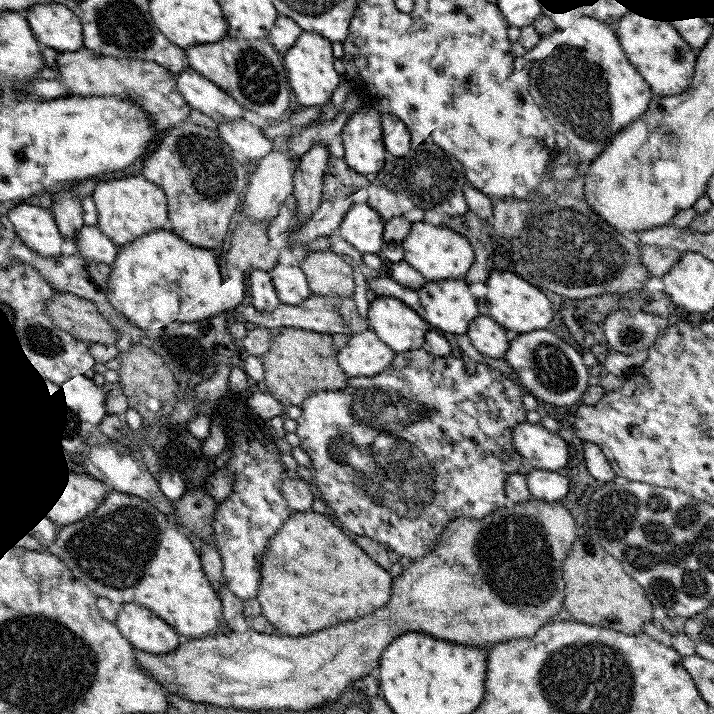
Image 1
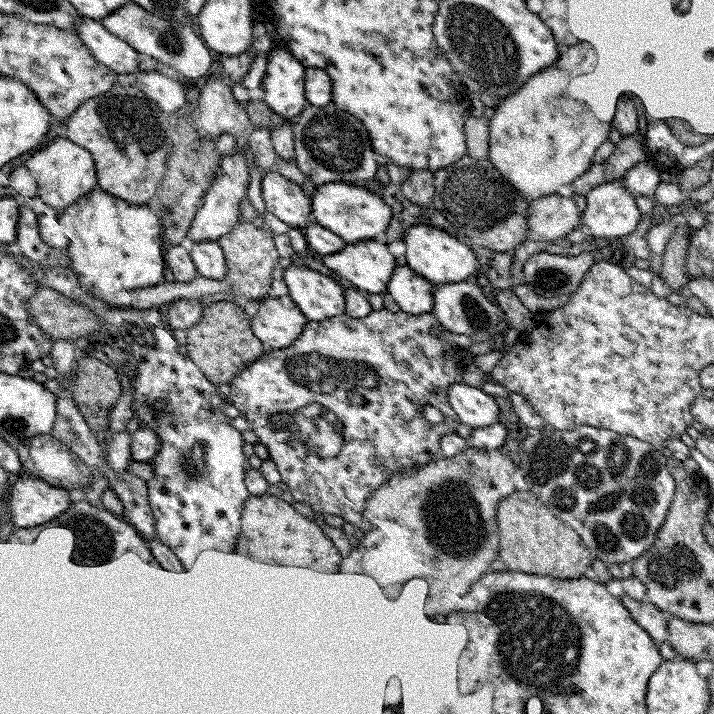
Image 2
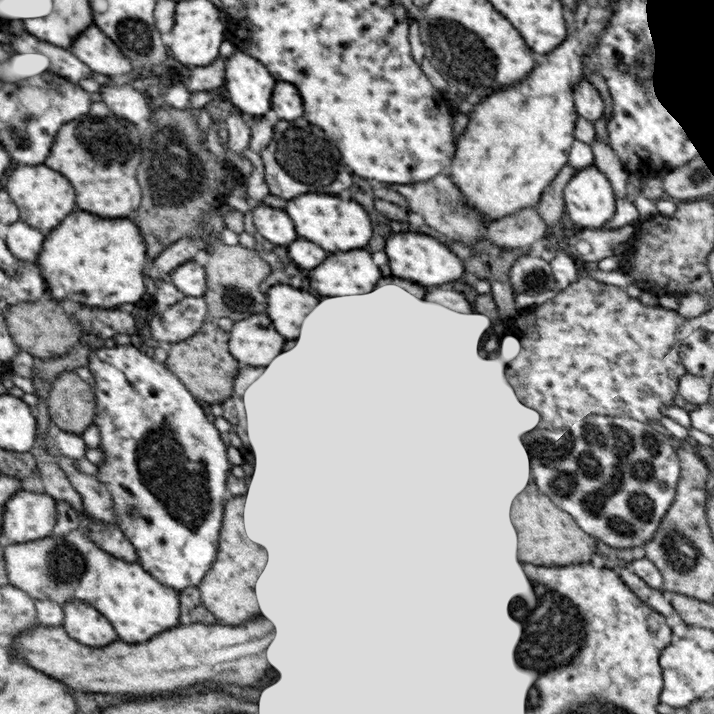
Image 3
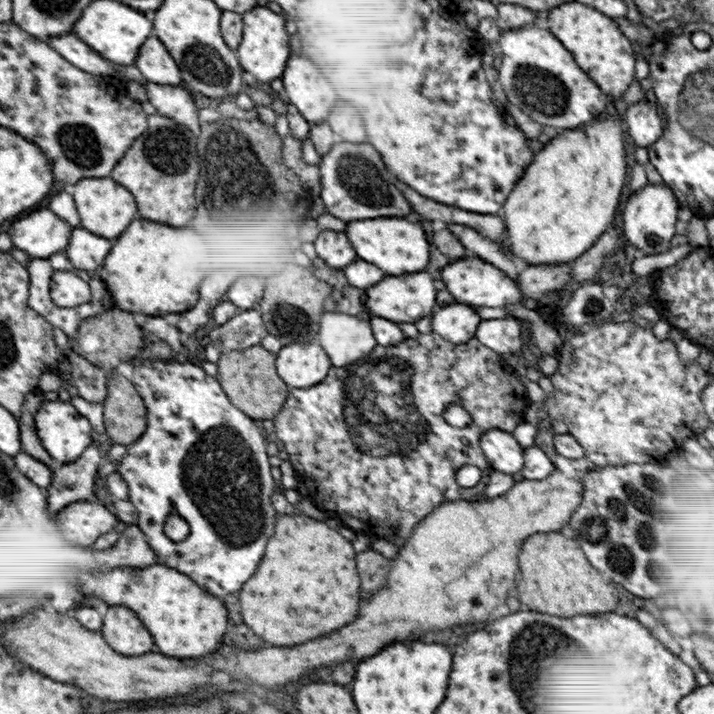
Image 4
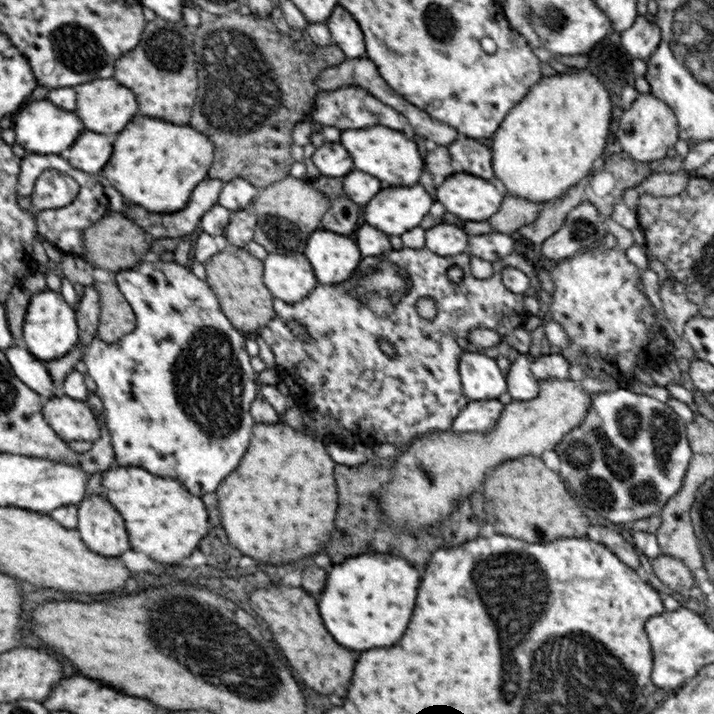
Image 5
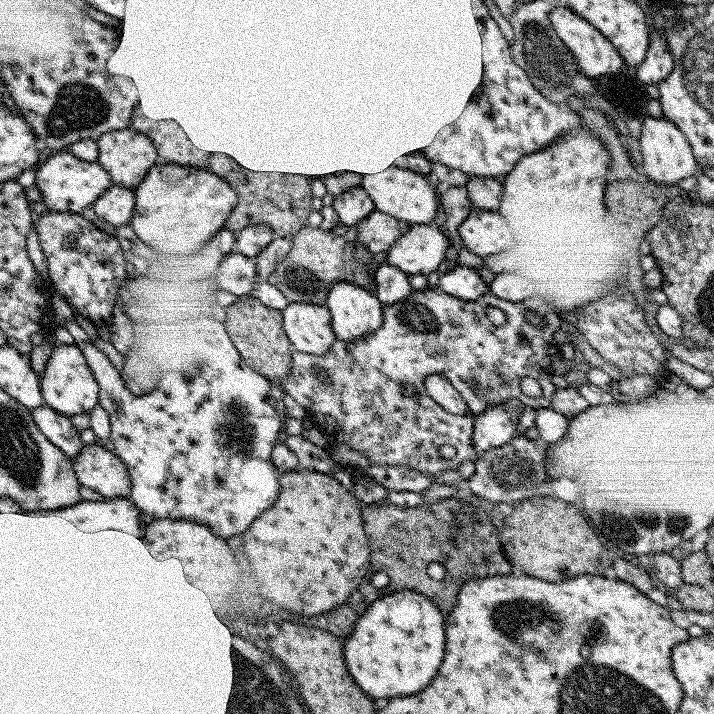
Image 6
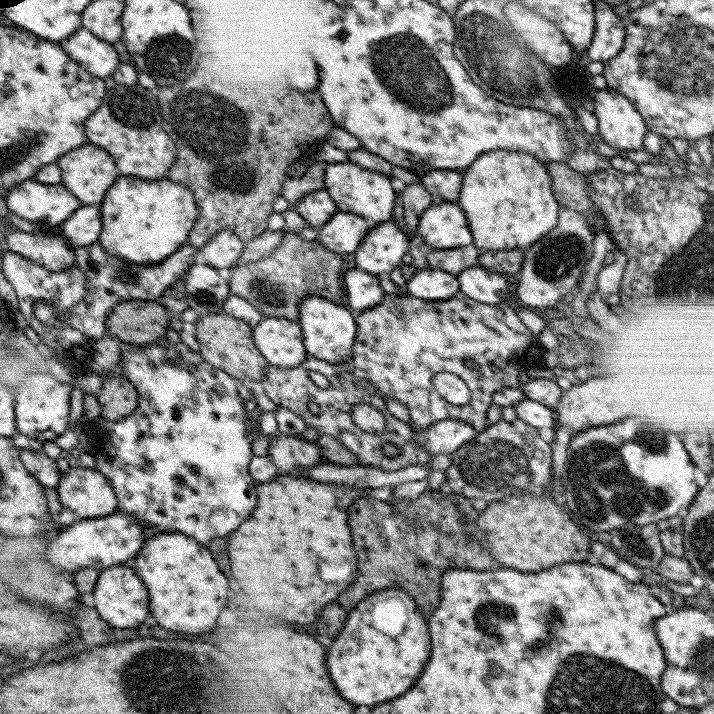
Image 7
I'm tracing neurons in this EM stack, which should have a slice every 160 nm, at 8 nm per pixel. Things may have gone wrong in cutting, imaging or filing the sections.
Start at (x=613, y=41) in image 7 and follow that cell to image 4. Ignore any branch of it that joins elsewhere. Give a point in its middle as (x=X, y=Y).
(x=645, y=126)

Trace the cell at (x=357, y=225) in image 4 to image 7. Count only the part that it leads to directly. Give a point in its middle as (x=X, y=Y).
(x=370, y=196)

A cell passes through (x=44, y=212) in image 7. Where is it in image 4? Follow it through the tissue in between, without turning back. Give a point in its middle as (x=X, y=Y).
(x=41, y=235)

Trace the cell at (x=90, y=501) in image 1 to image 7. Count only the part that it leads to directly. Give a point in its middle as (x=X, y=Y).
(x=87, y=492)

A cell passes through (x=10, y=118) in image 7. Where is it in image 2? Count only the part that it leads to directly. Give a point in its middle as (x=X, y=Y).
(x=56, y=64)

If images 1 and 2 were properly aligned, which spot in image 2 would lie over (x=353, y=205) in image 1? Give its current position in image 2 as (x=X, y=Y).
(x=263, y=176)

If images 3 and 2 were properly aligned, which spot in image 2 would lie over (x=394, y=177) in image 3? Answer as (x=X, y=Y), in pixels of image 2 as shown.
(x=419, y=167)

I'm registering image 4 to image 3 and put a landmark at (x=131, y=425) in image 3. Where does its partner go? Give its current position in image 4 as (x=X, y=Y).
(x=181, y=441)

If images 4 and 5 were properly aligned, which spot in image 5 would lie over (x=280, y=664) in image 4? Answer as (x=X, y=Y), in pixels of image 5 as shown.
(x=253, y=573)

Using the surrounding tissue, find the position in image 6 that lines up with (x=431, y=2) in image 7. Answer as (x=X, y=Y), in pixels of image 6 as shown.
(x=486, y=5)

